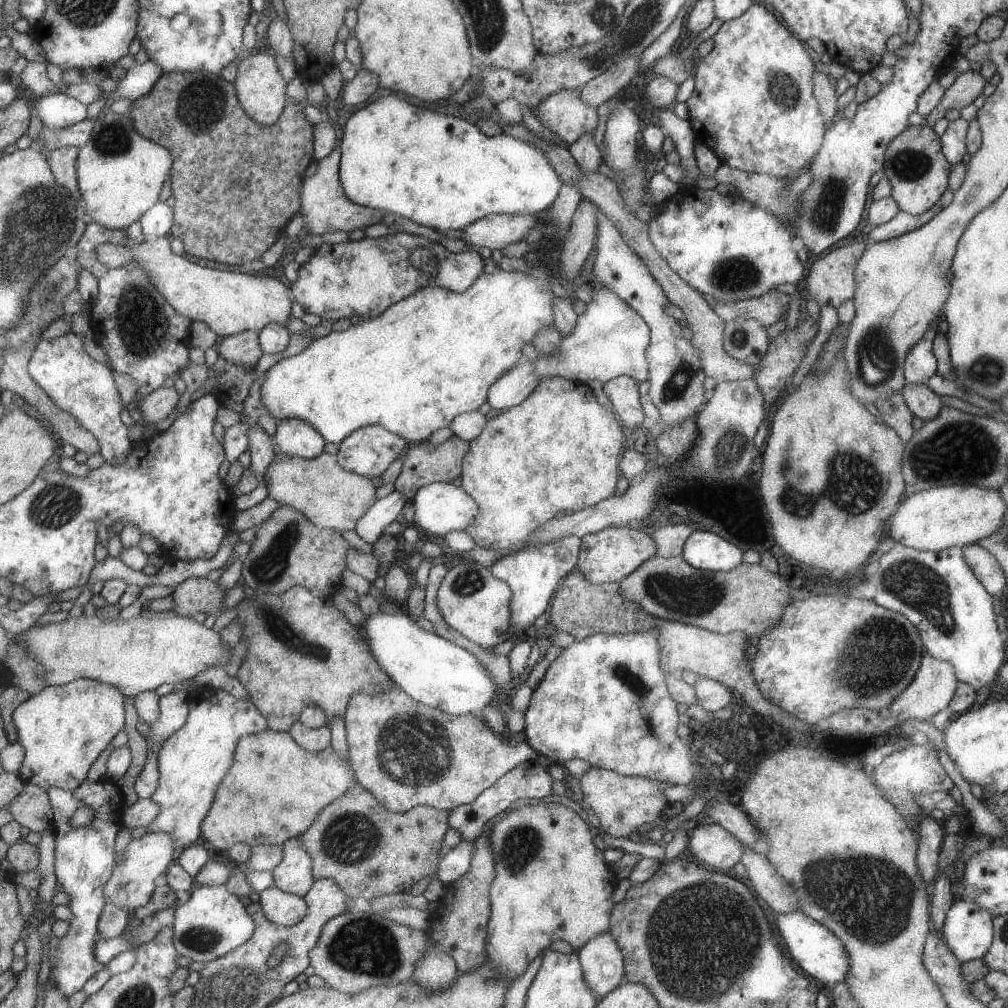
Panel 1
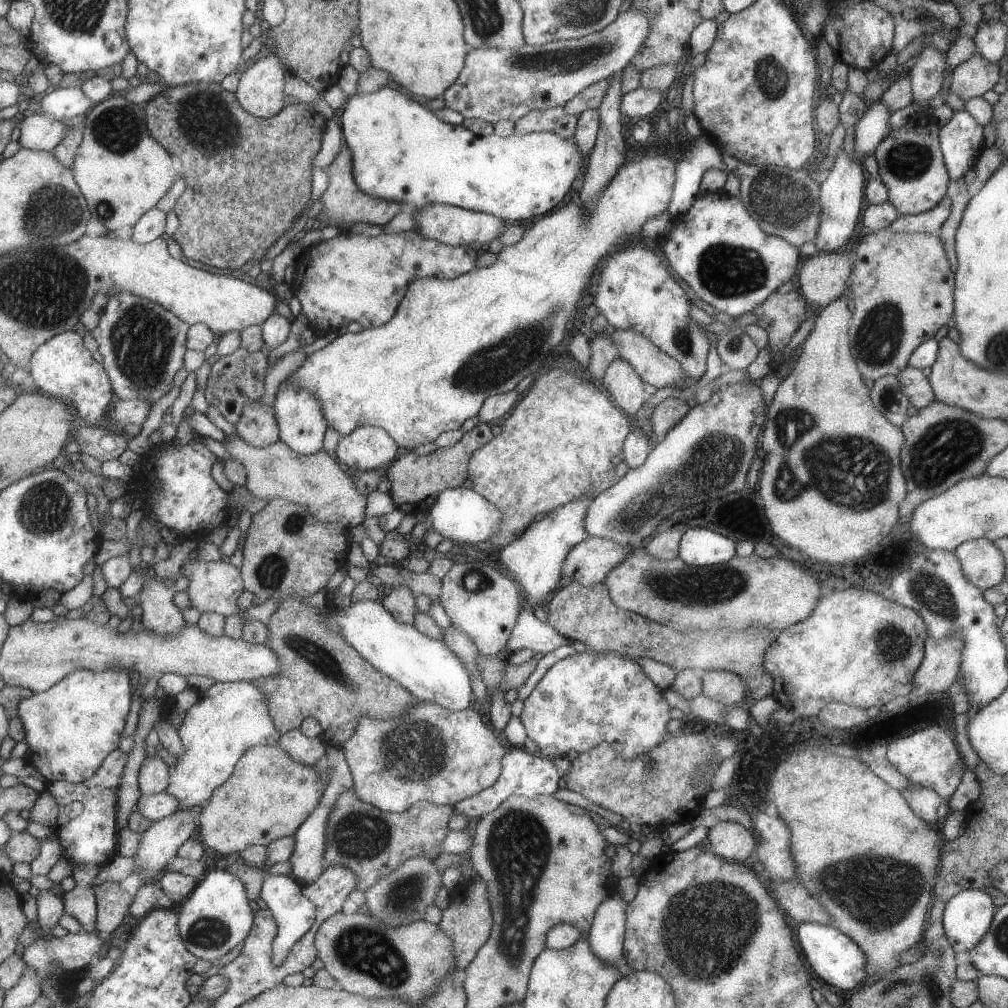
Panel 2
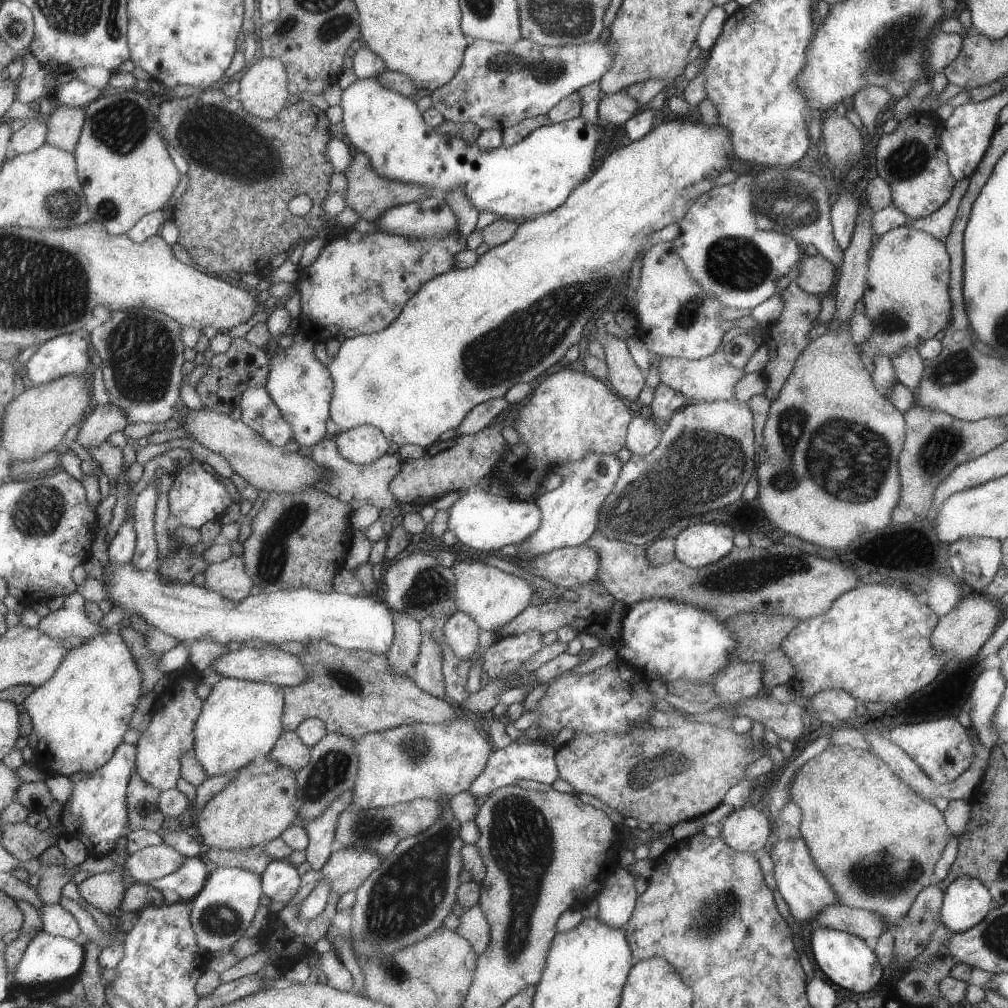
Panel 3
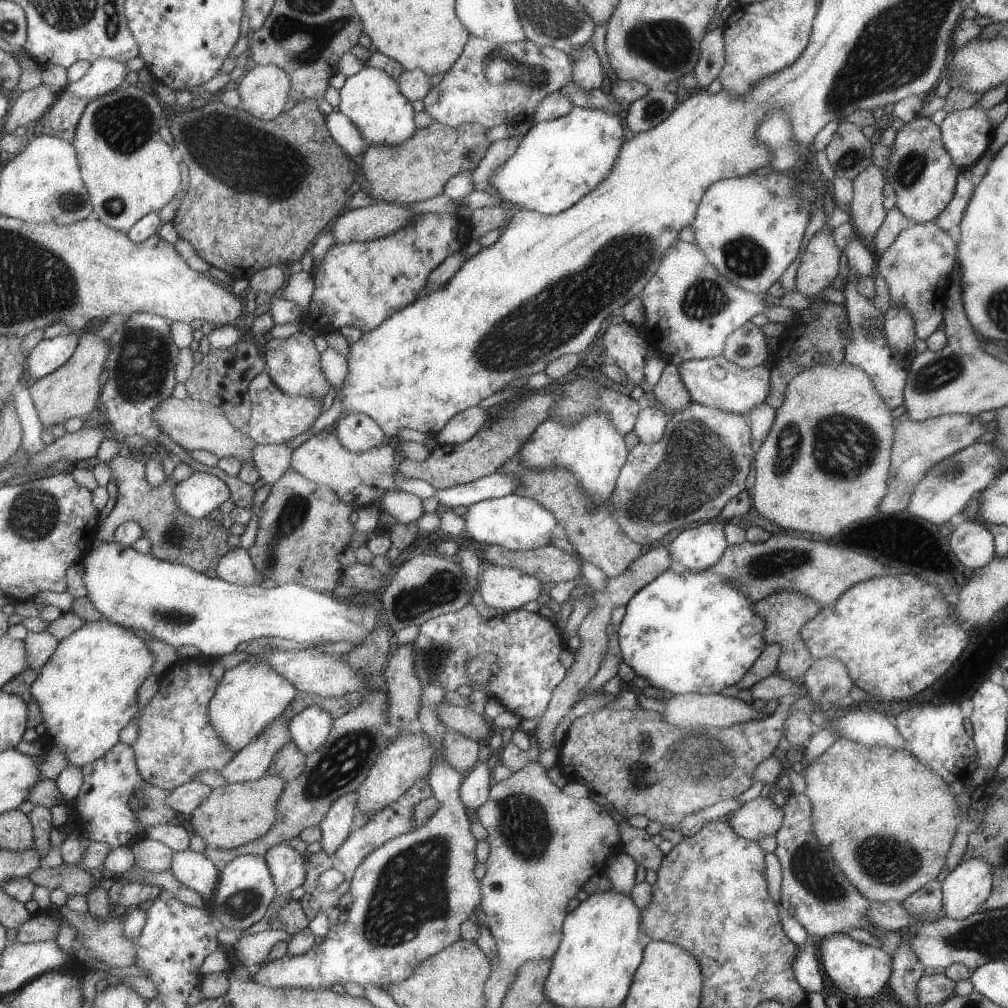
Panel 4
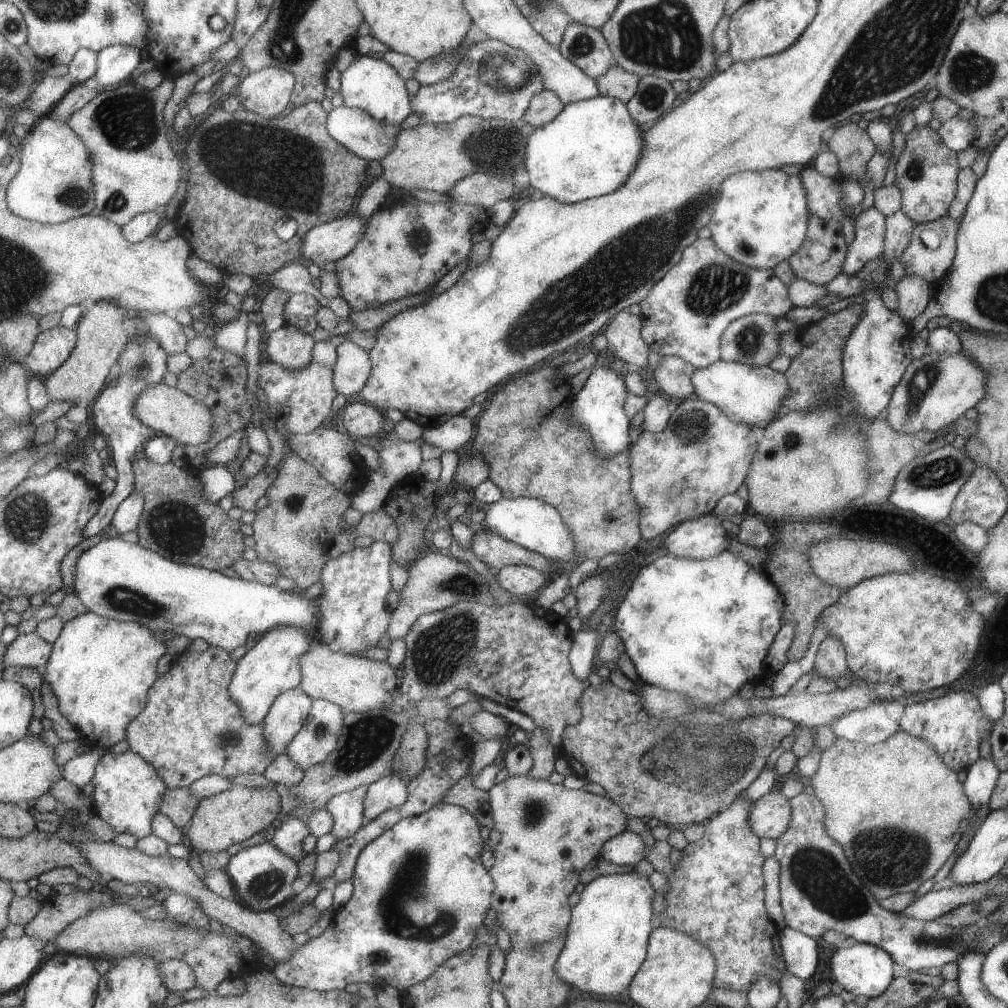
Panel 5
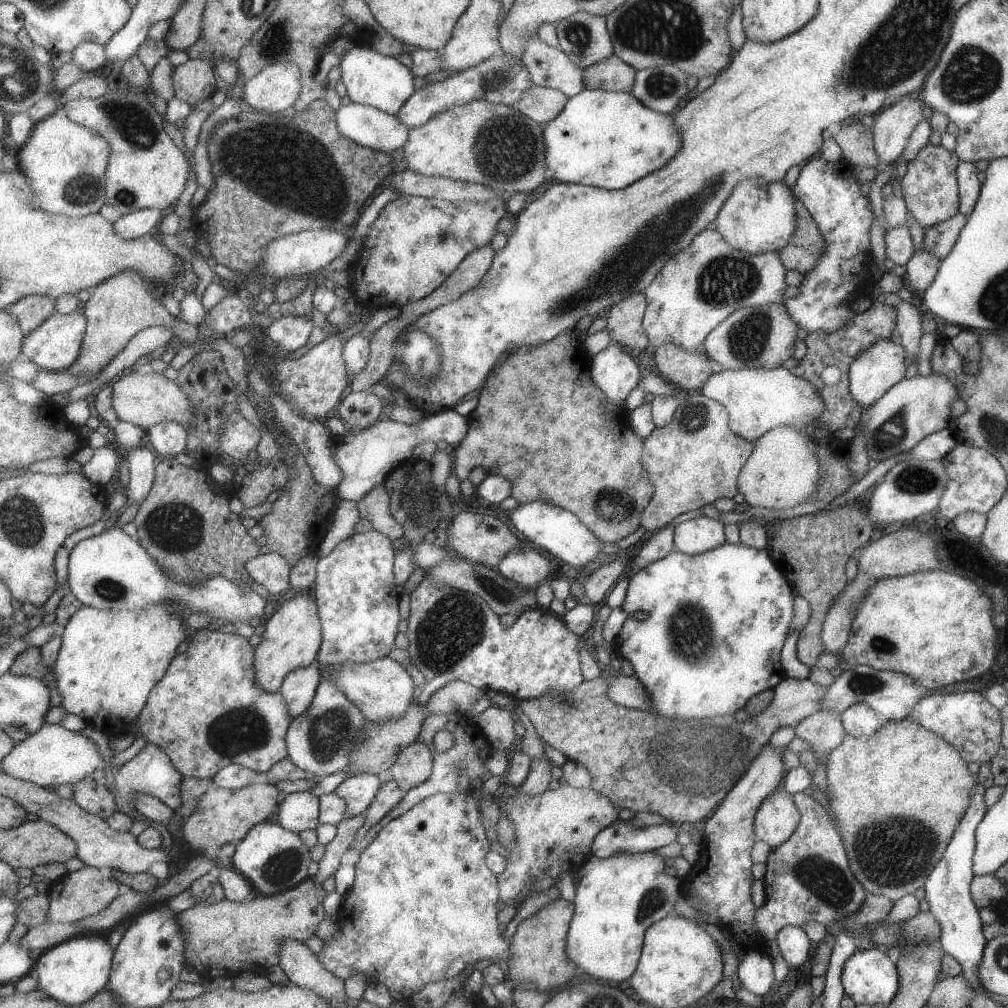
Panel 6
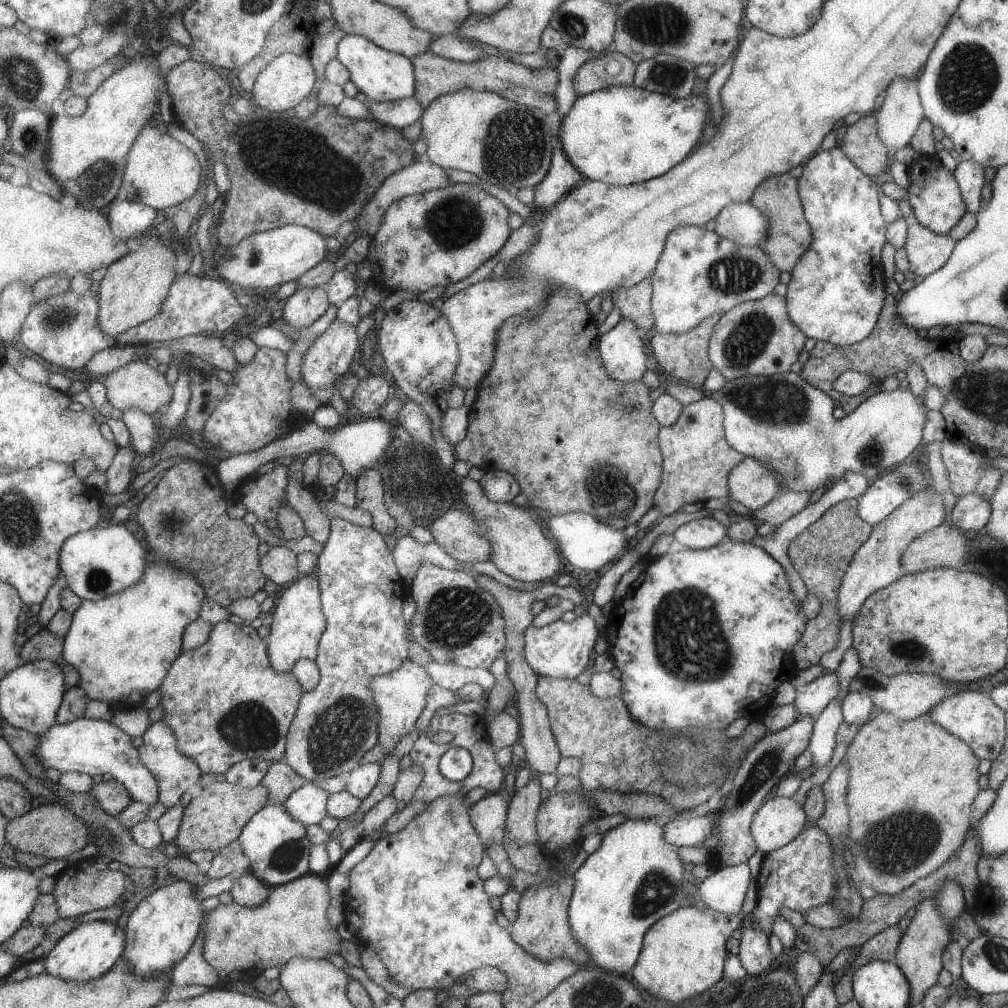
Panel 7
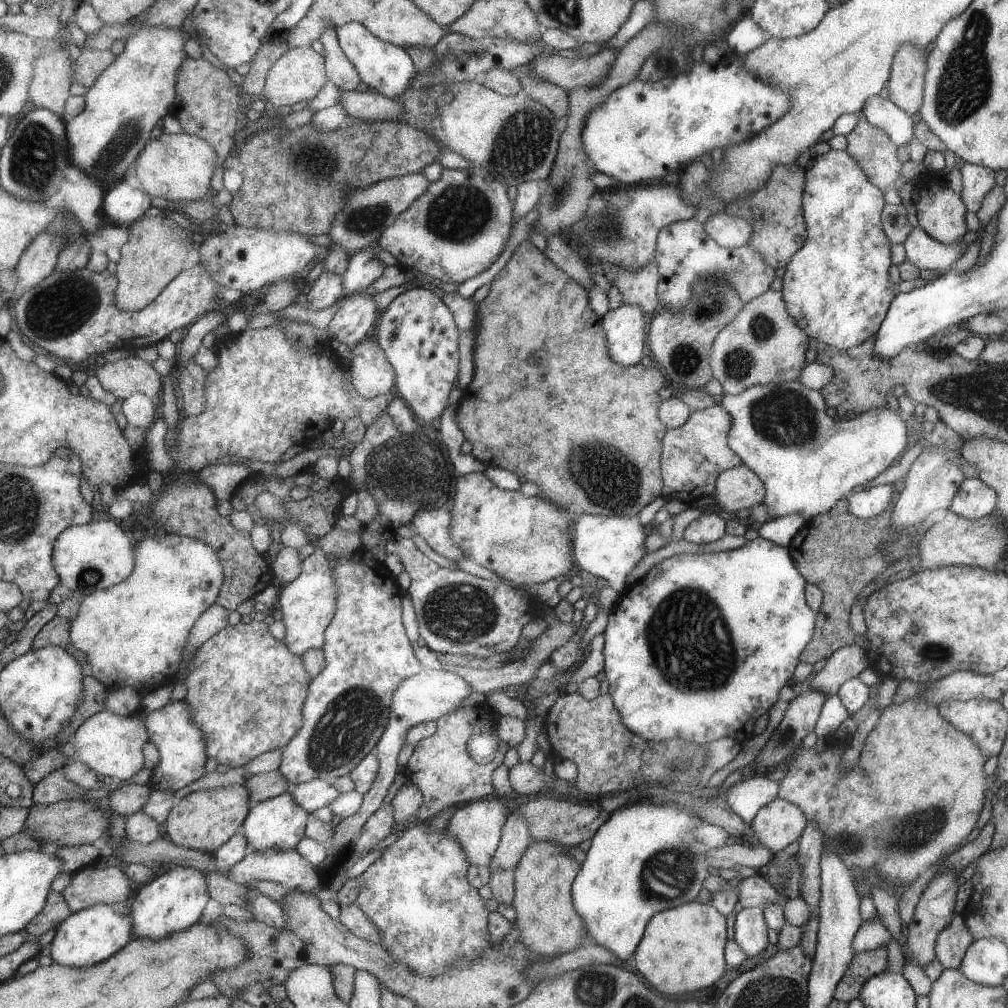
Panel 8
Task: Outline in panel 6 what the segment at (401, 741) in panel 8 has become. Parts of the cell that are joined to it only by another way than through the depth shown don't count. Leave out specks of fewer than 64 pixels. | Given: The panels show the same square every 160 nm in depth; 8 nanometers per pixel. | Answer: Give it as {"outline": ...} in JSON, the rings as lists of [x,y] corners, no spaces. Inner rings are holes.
{"outline":[[[383,657],[370,663],[357,664],[349,661],[334,667],[337,684],[344,693],[364,712],[369,721],[384,723],[403,718],[414,704],[416,686],[411,674],[403,664],[390,657]]]}

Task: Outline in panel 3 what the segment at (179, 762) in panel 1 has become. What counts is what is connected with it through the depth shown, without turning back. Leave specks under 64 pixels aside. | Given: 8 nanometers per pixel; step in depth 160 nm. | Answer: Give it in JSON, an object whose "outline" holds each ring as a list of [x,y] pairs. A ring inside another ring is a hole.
{"outline":[[[222,677],[214,684],[209,698],[195,725],[196,742],[192,747],[192,756],[199,759],[208,772],[208,778],[229,771],[241,770],[251,764],[257,756],[267,756],[284,733],[282,718],[286,705],[284,687],[280,684],[262,683]]]}

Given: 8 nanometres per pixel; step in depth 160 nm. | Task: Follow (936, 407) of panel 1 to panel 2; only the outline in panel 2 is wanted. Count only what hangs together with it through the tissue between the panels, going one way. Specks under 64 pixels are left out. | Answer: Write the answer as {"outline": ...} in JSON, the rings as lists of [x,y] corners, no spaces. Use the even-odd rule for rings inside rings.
{"outline":[[[907,364],[896,374],[896,377],[903,394],[917,411],[934,400],[933,389],[921,369],[913,368]]]}

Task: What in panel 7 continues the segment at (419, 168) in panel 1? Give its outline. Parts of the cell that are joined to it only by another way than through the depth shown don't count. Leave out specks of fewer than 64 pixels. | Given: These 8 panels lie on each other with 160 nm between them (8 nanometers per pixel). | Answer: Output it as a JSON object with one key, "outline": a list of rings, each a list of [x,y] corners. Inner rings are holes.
{"outline":[[[348,34],[339,41],[338,57],[351,73],[351,82],[369,100],[394,101],[416,93],[416,66],[408,56],[377,46],[365,35]],[[609,85],[592,93],[577,96],[563,118],[559,118],[557,138],[567,160],[585,179],[601,181],[613,186],[640,183],[662,175],[688,156],[689,150],[701,136],[709,114],[709,103],[699,97],[696,89],[683,98],[648,91],[633,85]]]}

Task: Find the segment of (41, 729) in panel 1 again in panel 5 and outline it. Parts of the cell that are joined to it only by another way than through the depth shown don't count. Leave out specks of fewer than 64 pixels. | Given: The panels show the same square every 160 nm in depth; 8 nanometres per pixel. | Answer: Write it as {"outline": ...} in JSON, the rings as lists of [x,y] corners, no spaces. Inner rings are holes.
{"outline":[[[87,611],[81,616],[66,622],[59,638],[52,644],[53,652],[49,657],[45,672],[45,681],[52,684],[60,700],[60,711],[89,741],[88,752],[110,749],[126,738],[128,726],[140,716],[149,702],[149,693],[159,680],[157,664],[168,652],[167,642],[157,640],[154,630],[136,622],[123,622],[102,617],[96,612]]]}

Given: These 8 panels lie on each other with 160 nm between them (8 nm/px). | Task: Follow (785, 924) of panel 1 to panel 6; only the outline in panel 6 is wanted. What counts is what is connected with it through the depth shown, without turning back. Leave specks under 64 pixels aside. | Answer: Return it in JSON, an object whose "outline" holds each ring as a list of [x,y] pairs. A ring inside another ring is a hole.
{"outline":[[[875,946],[867,950],[855,951],[844,963],[840,981],[845,995],[849,995],[856,1004],[867,1006],[887,1006],[899,990],[899,974],[895,972],[893,962],[886,953],[877,950]]]}

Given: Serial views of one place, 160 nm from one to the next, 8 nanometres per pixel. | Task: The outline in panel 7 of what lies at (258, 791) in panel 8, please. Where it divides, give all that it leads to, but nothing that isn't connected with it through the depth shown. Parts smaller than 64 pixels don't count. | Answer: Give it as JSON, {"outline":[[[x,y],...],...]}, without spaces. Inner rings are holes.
{"outline":[[[284,759],[271,765],[270,771],[260,784],[269,789],[269,801],[280,804],[307,782],[309,781],[295,772],[295,769]]]}

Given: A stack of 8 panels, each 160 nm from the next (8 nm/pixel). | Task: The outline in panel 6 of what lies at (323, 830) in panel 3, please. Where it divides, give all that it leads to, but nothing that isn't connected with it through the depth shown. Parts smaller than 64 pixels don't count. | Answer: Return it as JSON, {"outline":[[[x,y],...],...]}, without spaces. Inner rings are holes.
{"outline":[[[359,773],[344,780],[335,792],[347,801],[346,818],[366,812],[382,785],[379,776],[371,773]]]}

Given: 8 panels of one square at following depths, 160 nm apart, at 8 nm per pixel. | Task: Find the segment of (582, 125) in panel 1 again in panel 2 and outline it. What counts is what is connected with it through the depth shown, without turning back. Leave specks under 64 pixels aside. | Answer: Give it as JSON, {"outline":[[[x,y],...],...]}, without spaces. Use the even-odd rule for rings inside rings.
{"outline":[[[562,106],[545,110],[532,110],[514,122],[514,133],[538,133],[541,131],[569,138],[576,132],[577,115],[567,114]]]}

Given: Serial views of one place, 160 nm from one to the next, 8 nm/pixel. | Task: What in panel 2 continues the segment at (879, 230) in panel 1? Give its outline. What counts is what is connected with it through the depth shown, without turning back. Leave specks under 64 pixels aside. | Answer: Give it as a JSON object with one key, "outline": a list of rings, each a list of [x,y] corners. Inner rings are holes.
{"outline":[[[947,195],[932,209],[916,215],[897,215],[897,218],[888,224],[890,231],[902,233],[933,233],[937,234],[941,225],[950,213],[951,200]]]}

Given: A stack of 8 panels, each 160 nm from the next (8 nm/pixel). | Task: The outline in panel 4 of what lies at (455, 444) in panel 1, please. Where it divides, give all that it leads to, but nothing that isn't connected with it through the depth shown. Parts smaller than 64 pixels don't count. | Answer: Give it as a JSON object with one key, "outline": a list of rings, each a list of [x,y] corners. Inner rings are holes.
{"outline":[[[557,389],[541,394],[534,392],[525,400],[515,402],[511,409],[503,410],[491,424],[483,426],[468,441],[456,445],[439,443],[422,462],[401,457],[397,469],[406,477],[427,481],[435,489],[467,485],[479,477],[486,477],[497,472],[504,460],[520,450],[536,426],[550,416],[550,409],[560,402],[561,397]]]}

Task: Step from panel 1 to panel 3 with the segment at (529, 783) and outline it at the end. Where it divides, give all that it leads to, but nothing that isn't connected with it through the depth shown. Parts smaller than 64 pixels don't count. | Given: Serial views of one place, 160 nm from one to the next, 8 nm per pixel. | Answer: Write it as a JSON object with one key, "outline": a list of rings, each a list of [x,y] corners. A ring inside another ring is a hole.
{"outline":[[[540,740],[533,744],[525,741],[516,744],[511,741],[506,747],[495,749],[486,760],[483,770],[477,775],[477,778],[471,782],[468,791],[478,802],[487,798],[498,788],[507,785],[516,785],[515,780],[533,780],[533,782],[542,782],[551,784],[558,777],[558,768],[554,759],[555,749],[550,744],[542,744]]]}

